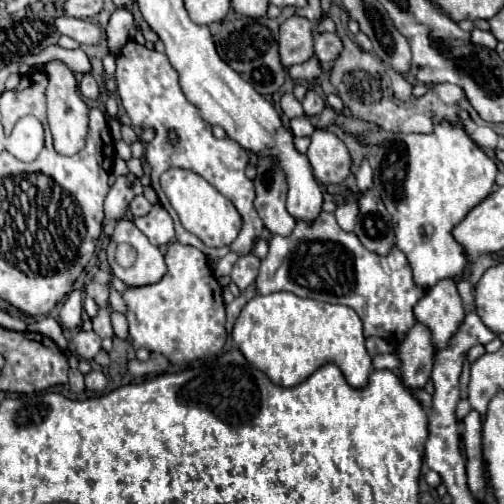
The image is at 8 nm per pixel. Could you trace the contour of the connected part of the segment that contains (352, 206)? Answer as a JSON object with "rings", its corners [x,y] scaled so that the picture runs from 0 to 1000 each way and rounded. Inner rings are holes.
{"rings":[[[692,399],[692,403],[673,407],[665,419],[665,431],[669,431],[669,442],[677,454],[700,458],[704,435],[708,435],[708,399]]]}

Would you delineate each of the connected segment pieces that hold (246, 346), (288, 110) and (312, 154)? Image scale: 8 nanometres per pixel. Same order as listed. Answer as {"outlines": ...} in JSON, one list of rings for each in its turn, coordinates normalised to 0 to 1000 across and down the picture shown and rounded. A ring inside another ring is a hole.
{"outlines":[[[[569,577],[502,589],[482,609],[478,625],[470,629],[470,641],[462,649],[458,669],[470,681],[470,688],[478,692],[478,700],[486,704],[486,712],[498,724],[506,724],[514,736],[522,736],[546,764],[558,764],[558,768],[593,764],[621,736],[629,736],[637,724],[665,720],[681,736],[681,744],[685,744],[685,752],[696,768],[720,772],[720,768],[728,768],[728,756],[732,756],[732,744],[736,744],[736,732],[740,732],[736,704],[724,692],[724,665],[720,665],[716,633],[696,609],[637,601],[637,597],[625,597],[625,593],[601,597],[597,589],[589,589],[581,581],[569,581]]],[[[565,185],[565,188],[558,192],[558,216],[562,216],[562,224],[565,224],[573,236],[581,236],[581,232],[601,232],[601,228],[605,228],[597,204],[585,196],[581,185]]],[[[629,256],[609,296],[621,343],[637,363],[677,363],[696,343],[696,308],[685,284],[657,260]]]]}

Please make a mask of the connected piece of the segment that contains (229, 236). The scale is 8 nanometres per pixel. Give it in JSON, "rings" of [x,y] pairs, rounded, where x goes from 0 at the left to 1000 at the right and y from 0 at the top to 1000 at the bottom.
{"rings":[[[339,331],[319,347],[319,371],[327,387],[335,391],[343,415],[363,450],[389,466],[399,478],[413,488],[452,488],[456,486],[474,458],[478,458],[478,427],[462,411],[454,395],[446,395],[419,363],[411,363],[399,347],[367,335]]]}

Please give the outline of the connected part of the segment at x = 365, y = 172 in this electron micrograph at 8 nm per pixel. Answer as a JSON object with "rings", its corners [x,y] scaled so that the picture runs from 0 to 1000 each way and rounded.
{"rings":[[[728,315],[712,327],[712,335],[704,339],[704,351],[708,351],[708,383],[724,383],[740,371],[740,343]]]}

